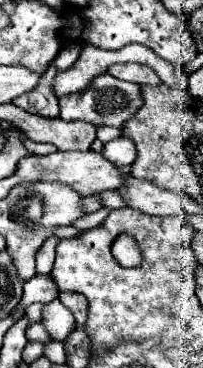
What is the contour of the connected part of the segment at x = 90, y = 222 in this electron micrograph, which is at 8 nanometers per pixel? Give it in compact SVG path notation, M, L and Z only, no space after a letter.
M102 207L100 211L96 211L96 213L90 213L90 215L86 215L82 221L76 221L76 229L78 231L86 231L86 229L94 229L94 227L98 227L104 219L106 219L106 215L110 213L110 209L106 209L106 207Z

